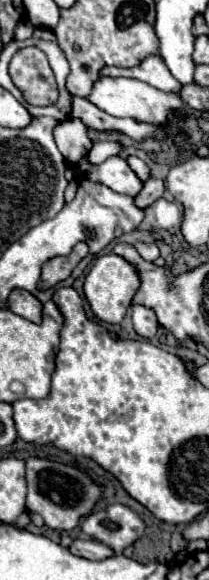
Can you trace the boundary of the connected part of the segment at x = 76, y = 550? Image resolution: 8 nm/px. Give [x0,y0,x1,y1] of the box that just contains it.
[68,539,114,559]

